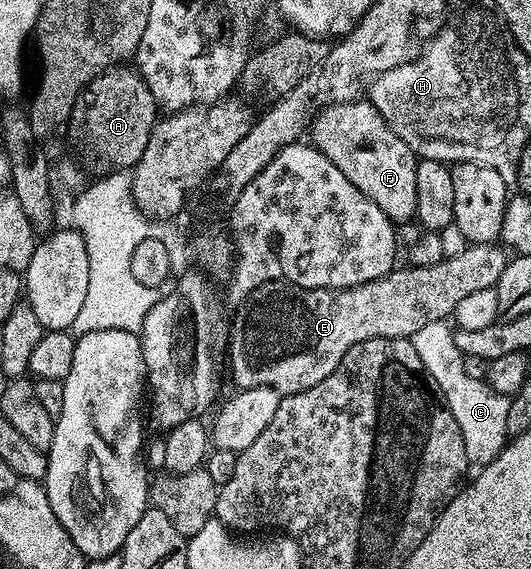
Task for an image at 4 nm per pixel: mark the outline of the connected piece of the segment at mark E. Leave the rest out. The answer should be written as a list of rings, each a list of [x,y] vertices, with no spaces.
[[[497,243],[472,244],[462,253],[436,262],[436,266],[399,267],[384,278],[351,288],[301,288],[299,284],[288,284],[284,280],[270,280],[256,286],[256,290],[249,292],[246,299],[237,305],[238,313],[230,324],[230,376],[234,379],[233,387],[241,390],[268,386],[282,396],[308,390],[324,382],[324,378],[340,366],[340,358],[344,358],[352,346],[372,338],[412,338],[420,326],[453,317],[456,306],[466,295],[497,285],[500,274],[504,274],[507,259],[507,249]]]

